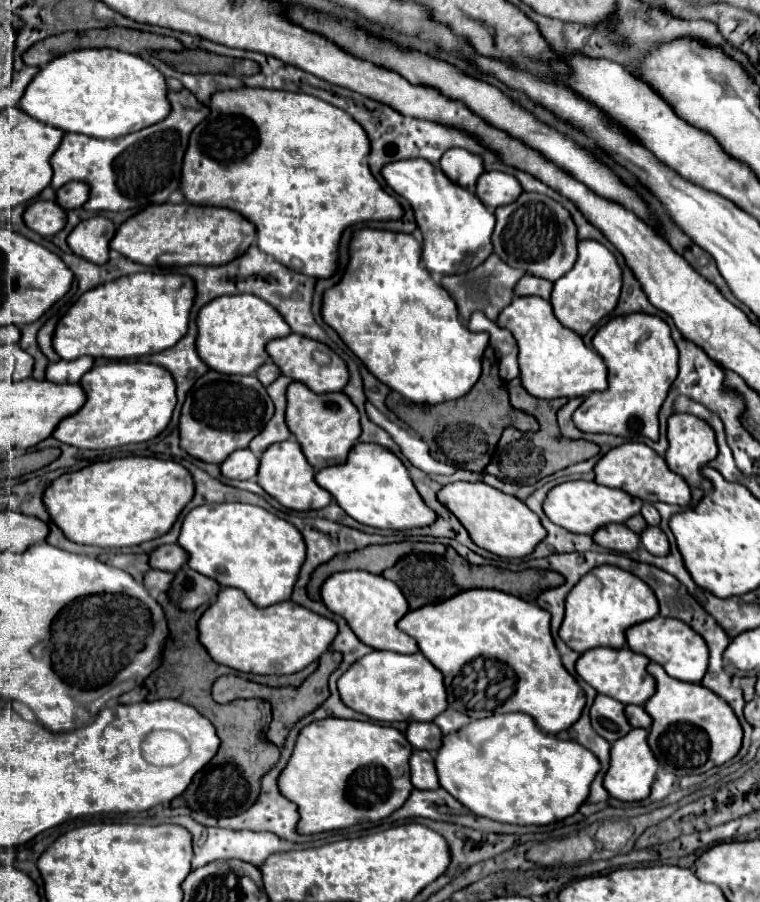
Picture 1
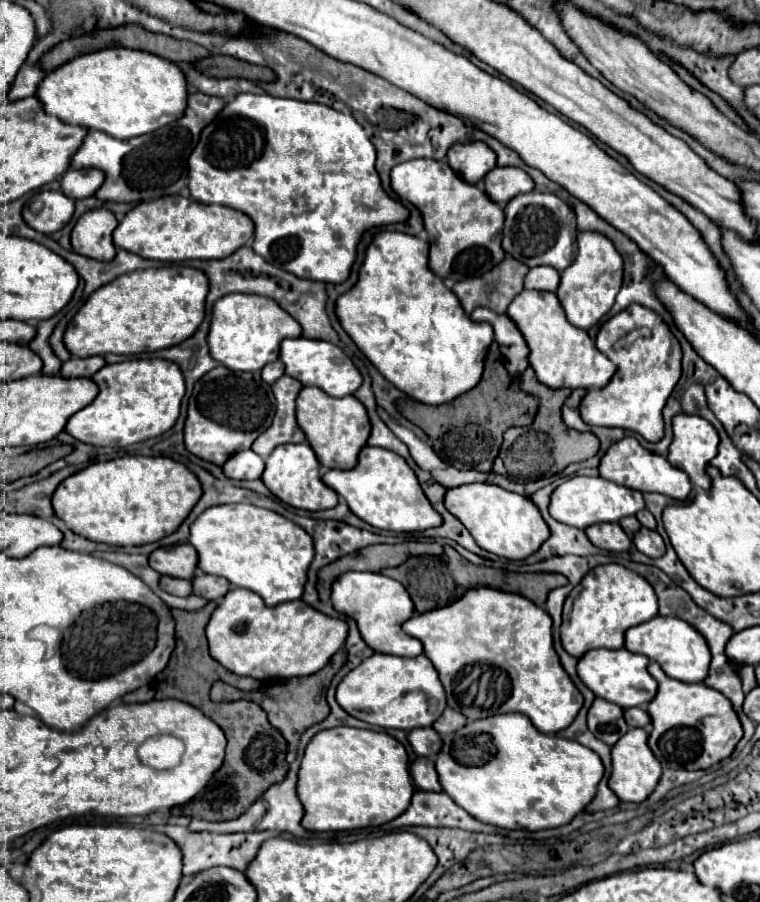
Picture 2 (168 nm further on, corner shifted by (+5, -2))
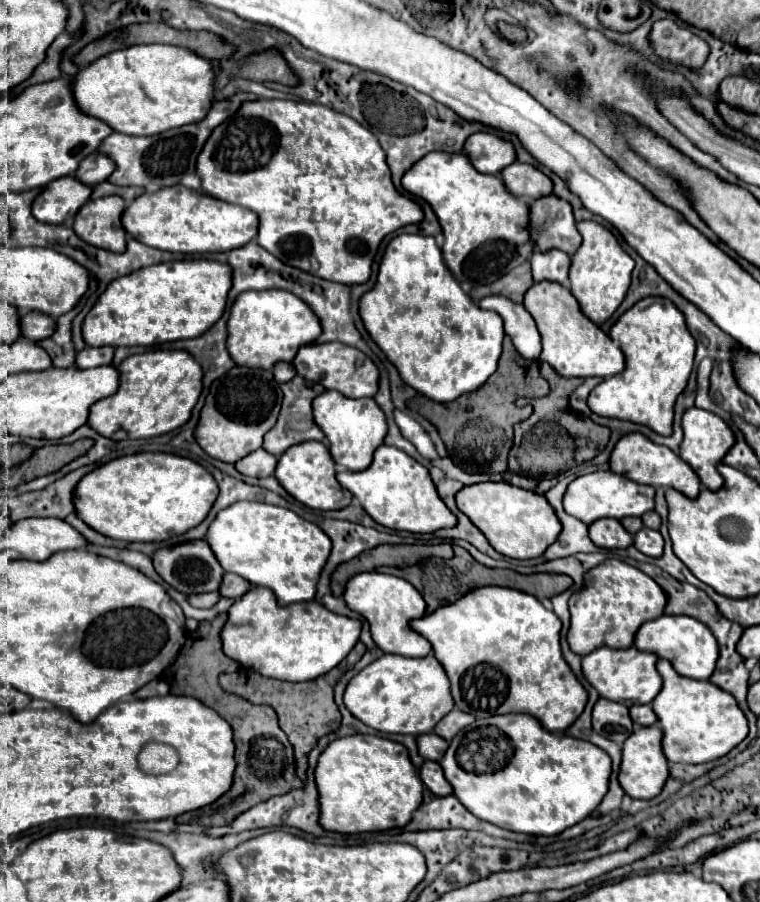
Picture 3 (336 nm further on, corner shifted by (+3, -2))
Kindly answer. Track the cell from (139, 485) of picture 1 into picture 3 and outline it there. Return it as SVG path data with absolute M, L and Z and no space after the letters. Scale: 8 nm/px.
M135 453L87 473L75 489L77 515L95 531L121 541L165 541L197 527L219 495L213 475L199 463L171 453Z

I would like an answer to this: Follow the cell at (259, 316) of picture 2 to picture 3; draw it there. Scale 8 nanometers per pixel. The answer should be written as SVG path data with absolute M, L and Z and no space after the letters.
M285 289L245 291L231 307L227 321L227 349L237 365L273 369L279 361L293 361L299 347L311 345L321 335L321 321L315 311L297 295Z

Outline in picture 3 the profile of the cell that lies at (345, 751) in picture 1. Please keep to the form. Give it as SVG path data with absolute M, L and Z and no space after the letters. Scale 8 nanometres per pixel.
M351 735L335 739L319 757L315 781L321 801L321 827L337 833L367 833L405 827L423 801L419 779L407 749L401 743L375 737Z

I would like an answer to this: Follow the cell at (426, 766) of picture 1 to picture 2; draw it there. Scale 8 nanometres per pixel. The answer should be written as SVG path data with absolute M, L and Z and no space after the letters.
M417 757L411 763L409 771L411 771L413 785L417 789L423 789L423 791L441 791L441 785L437 781L437 771L435 771L435 765L433 765L431 759Z

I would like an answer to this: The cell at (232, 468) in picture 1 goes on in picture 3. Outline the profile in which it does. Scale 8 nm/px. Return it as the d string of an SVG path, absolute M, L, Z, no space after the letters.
M259 447L257 451L253 451L251 455L239 459L235 463L237 471L247 475L247 477L269 477L275 473L277 467L277 457L267 453L263 447Z

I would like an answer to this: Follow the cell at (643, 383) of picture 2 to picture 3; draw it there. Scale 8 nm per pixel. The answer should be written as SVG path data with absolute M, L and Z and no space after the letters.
M643 297L619 317L609 335L623 349L627 367L591 391L591 411L603 417L647 425L659 435L671 435L673 405L689 381L695 359L695 339L685 325L685 317L669 299Z

